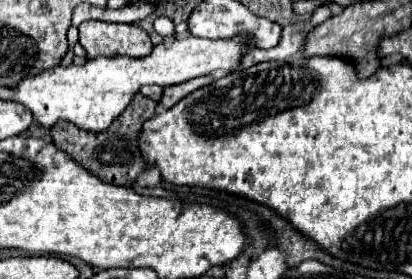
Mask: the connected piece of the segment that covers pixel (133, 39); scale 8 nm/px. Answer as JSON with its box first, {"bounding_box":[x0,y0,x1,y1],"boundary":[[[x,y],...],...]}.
{"bounding_box":[80,22,152,58],"boundary":[[[84,22],[80,24],[80,44],[86,48],[88,58],[96,56],[130,56],[144,58],[152,52],[148,34],[136,24],[108,24]]]}

